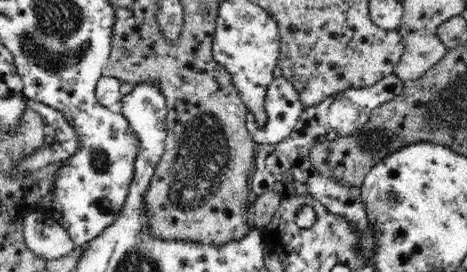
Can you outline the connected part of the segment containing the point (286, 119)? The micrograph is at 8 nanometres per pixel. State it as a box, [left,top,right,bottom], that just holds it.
[245,77,305,144]

